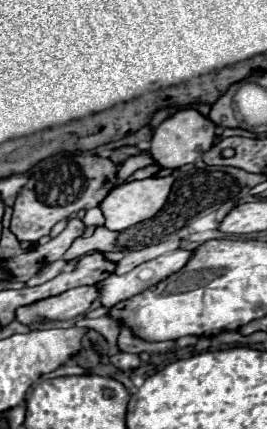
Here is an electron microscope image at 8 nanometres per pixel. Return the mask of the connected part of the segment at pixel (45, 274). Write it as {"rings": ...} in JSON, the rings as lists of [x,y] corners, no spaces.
{"rings":[[[63,259],[43,265],[43,267],[39,269],[39,273],[37,273],[35,277],[31,277],[31,279],[29,279],[29,283],[27,283],[27,285],[29,285],[29,287],[33,287],[33,285],[41,285],[41,283],[45,283],[45,281],[53,279],[57,273],[61,273],[61,271],[63,271],[63,267],[65,267],[65,265],[67,265],[67,263],[65,263]]]}

